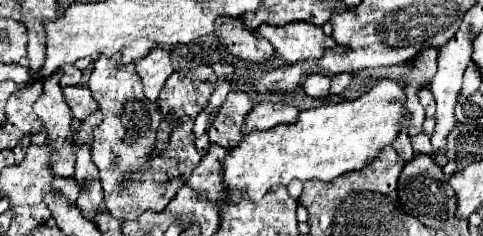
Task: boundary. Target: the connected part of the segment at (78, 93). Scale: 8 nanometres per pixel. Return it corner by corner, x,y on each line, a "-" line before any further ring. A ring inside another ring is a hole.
63,87
63,95
75,119
85,121
93,111
99,109
99,103
93,99
89,87

